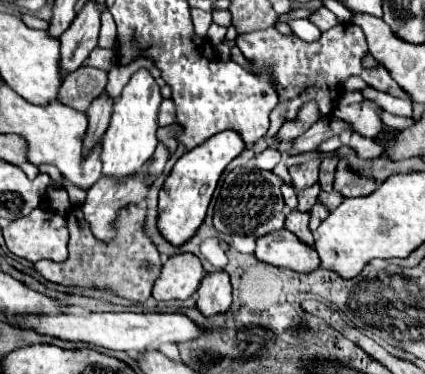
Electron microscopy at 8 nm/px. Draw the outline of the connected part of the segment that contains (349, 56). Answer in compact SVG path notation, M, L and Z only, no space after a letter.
M349 22L345 26L335 26L327 32L323 32L317 42L305 42L305 40L297 38L295 34L279 34L275 28L241 34L241 36L237 36L235 42L237 42L237 48L241 50L241 54L253 64L255 74L259 74L263 70L263 66L269 68L269 72L273 76L271 84L273 84L275 92L279 94L279 100L289 102L285 108L285 114L283 114L283 118L287 122L297 120L301 106L309 100L319 102L321 98L327 96L327 98L333 98L333 102L335 102L343 88L343 82L349 76L361 76L367 82L367 86L409 100L409 94L405 94L398 84L395 84L395 80L379 62L375 68L371 69L361 66L361 60L367 54L365 34L361 32L361 28L357 28L355 24L349 24Z

